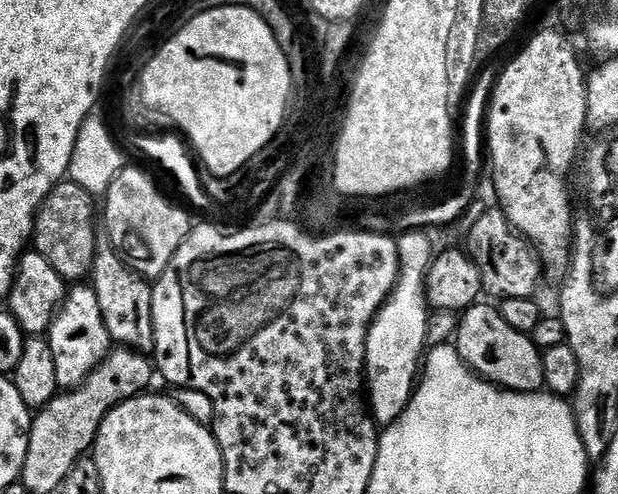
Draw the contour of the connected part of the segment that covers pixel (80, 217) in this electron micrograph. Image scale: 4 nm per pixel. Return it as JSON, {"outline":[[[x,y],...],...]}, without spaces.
{"outline":[[[64,180],[55,185],[53,192],[43,201],[43,207],[35,215],[34,249],[45,256],[45,260],[49,260],[49,264],[53,264],[53,268],[57,268],[57,272],[63,277],[63,281],[68,284],[82,283],[86,279],[83,277],[86,274],[88,277],[95,269],[95,252],[97,249],[97,243],[95,243],[97,202],[96,206],[95,202],[96,199],[89,192],[85,192],[85,188],[81,188],[76,182]]]}

